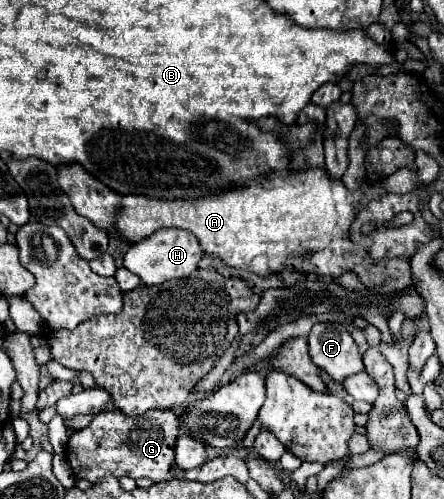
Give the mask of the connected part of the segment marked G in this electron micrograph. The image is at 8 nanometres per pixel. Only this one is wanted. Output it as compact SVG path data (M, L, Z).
M121 410L97 414L95 420L75 432L65 448L65 458L71 464L75 478L97 482L107 474L117 478L151 478L155 482L167 482L179 476L173 460L173 446L179 434L179 420L171 410L149 410L141 416L125 416Z

